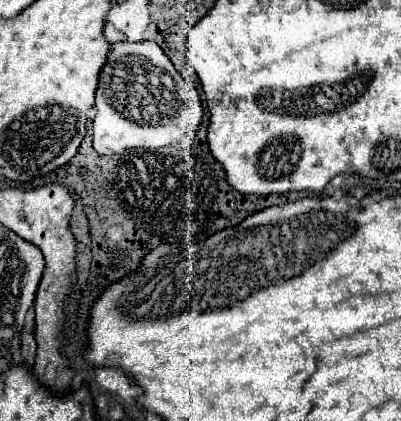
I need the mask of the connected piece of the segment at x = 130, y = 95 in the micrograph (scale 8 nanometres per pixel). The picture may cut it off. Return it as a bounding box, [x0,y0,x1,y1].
[93,42,203,156]

